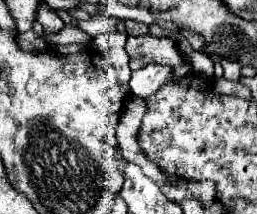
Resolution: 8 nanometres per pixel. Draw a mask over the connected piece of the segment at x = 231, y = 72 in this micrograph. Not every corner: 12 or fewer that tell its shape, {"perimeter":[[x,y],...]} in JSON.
{"perimeter":[[227,56],[209,58],[221,62],[227,80],[239,80],[241,64],[239,60],[227,60]]}

